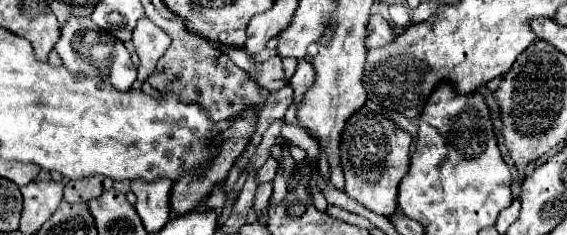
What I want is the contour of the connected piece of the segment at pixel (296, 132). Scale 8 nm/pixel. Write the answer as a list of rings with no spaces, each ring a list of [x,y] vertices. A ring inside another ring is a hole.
[[[284,125],[284,127],[282,127],[282,137],[288,139],[290,143],[298,145],[300,149],[304,149],[306,155],[312,155],[314,159],[318,159],[318,145],[316,145],[316,141],[314,141],[302,127]]]

